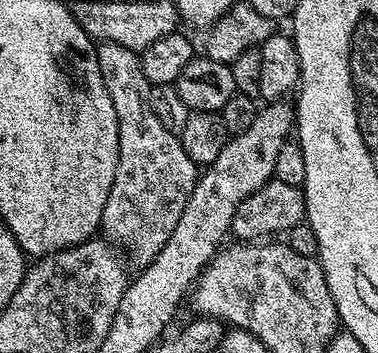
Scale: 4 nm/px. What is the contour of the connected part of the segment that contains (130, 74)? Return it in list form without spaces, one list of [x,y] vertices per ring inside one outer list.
[[[103,42],[96,44],[96,57],[106,94],[110,94],[114,114],[118,114],[118,166],[102,210],[100,228],[126,256],[128,251],[129,261],[132,259],[137,266],[143,266],[158,255],[162,246],[166,246],[170,230],[178,226],[178,218],[182,218],[182,210],[186,210],[186,202],[198,179],[198,165],[180,145],[179,135],[166,130],[148,109],[142,95],[146,81],[141,57],[126,46]]]

